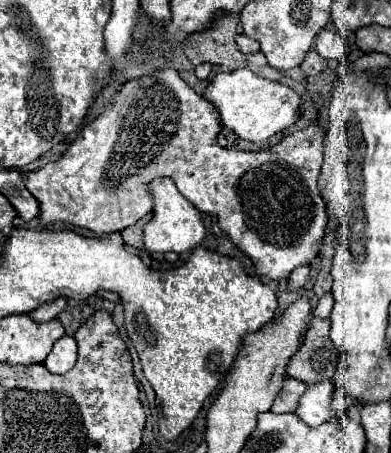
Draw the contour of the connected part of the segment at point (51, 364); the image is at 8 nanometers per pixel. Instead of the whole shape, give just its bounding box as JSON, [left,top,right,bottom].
[44,335,76,375]

